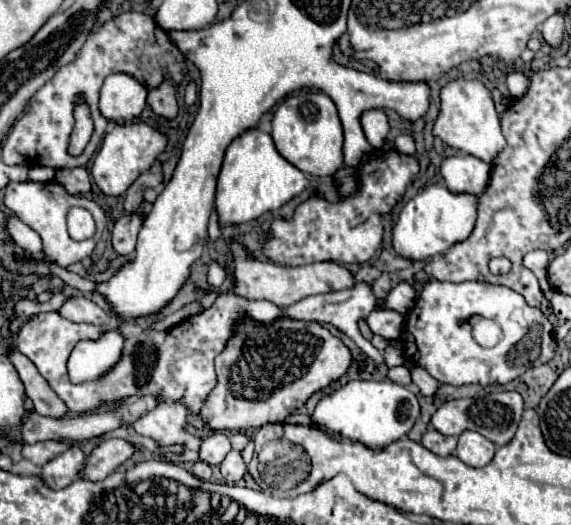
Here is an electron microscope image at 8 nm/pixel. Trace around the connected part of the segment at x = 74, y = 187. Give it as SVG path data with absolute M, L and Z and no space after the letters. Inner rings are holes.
M85 167L77 169L59 169L55 171L55 181L61 183L71 195L83 195L91 189L91 179Z

